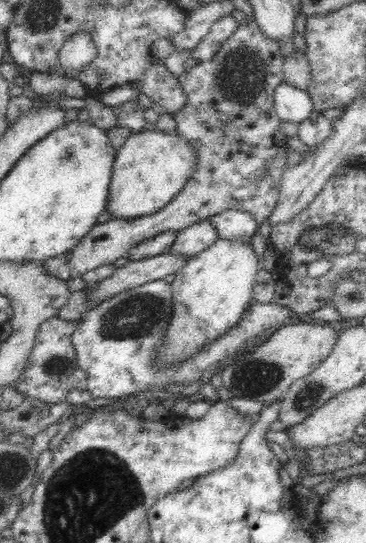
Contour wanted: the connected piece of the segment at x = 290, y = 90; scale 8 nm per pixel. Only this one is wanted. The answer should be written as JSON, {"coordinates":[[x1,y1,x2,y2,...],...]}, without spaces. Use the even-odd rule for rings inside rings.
{"coordinates":[[285,81,274,92,274,109,280,121,304,121,314,110,313,101,302,89]]}

